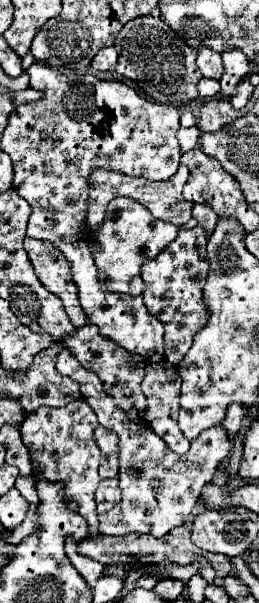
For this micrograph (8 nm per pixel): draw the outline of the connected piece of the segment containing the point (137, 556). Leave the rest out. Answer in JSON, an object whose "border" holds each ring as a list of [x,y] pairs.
{"border":[[[180,525],[176,529],[172,529],[170,533],[166,533],[164,537],[150,537],[150,535],[140,535],[140,533],[130,533],[130,535],[122,535],[122,537],[96,537],[96,539],[84,539],[82,543],[82,553],[86,553],[88,557],[94,557],[96,561],[100,561],[102,565],[134,565],[134,567],[144,567],[144,565],[154,565],[160,563],[164,559],[178,563],[178,565],[188,565],[192,561],[194,555],[204,555],[210,565],[216,569],[216,585],[222,585],[222,577],[226,577],[226,573],[234,573],[234,567],[230,565],[230,557],[226,555],[218,555],[218,553],[208,553],[198,549],[192,539],[190,539],[190,531],[188,525]]]}

